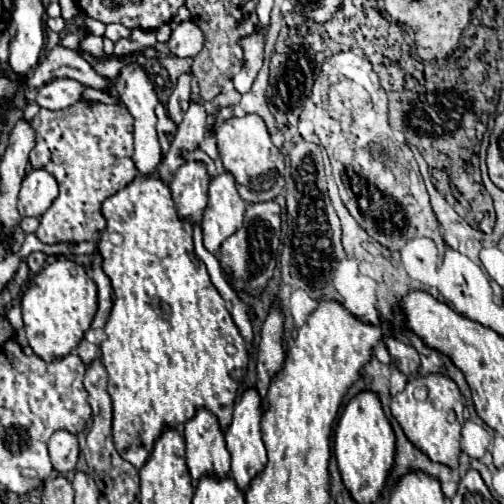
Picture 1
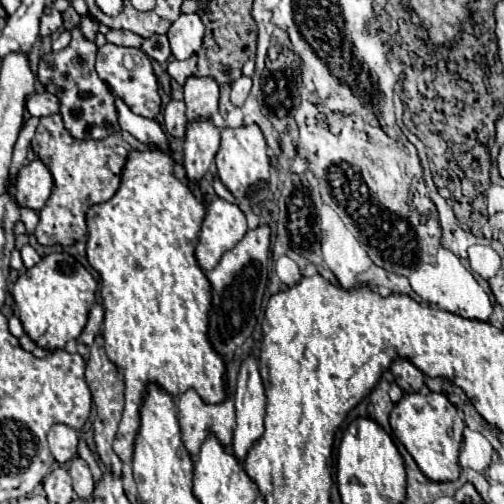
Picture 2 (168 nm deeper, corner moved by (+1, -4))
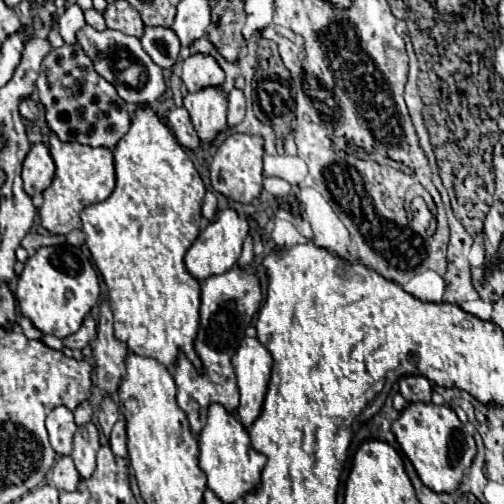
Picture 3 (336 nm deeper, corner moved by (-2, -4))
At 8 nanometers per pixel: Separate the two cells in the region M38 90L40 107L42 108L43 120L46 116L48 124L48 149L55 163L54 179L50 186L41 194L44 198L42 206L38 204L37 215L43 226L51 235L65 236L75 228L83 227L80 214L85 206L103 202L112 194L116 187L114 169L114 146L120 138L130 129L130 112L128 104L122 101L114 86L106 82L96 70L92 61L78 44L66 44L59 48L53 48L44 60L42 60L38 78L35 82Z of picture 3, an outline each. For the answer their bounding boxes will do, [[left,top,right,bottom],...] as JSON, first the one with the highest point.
[[35,43,131,151],[37,132,116,236]]

